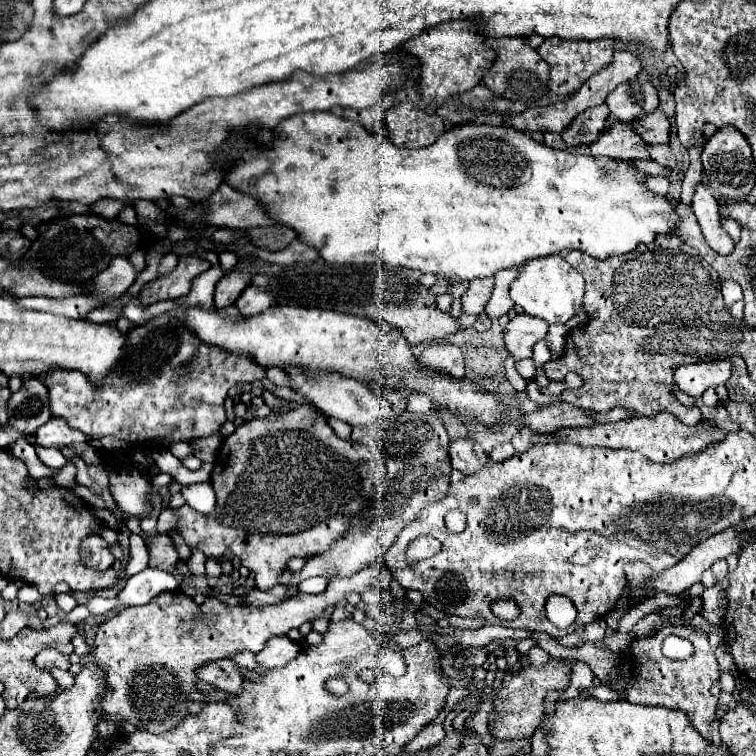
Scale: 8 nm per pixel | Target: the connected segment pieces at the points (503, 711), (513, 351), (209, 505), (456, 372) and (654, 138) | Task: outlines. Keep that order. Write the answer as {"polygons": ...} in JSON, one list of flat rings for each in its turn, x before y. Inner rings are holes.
{"polygons":[[[551,661,545,667,519,665,515,671,507,673,503,677,503,687,499,691,495,691,495,695,493,695,495,719,489,725,489,733,499,741,507,741,507,739,517,741,523,737,531,737,533,731,541,725,541,721,545,717,545,707,543,707,545,693,553,691,553,689,559,689,559,691,567,689,569,677,571,677,571,667,567,667,563,663,555,663,555,661]],[[519,313,505,327,505,349,515,361,531,357,533,345,547,335,547,321]],[[209,481,181,487,181,495,189,507,193,507,195,511,199,511,203,515,207,515,215,507,215,493,213,493,213,487]],[[433,343,419,355,419,365,429,371,441,371,453,379,463,377,463,355,453,343]],[[659,109,653,113,647,113,641,119,631,121,631,125,645,143,667,143,669,141,669,119]]]}

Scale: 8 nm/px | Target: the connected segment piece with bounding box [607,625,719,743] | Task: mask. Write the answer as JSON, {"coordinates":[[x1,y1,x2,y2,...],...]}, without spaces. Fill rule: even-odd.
{"coordinates":[[669,625,657,631,653,637,635,639,627,649,625,657,627,659,620,666,618,680,609,683,607,687,613,689,619,695,619,699,631,701,631,703,659,705,659,707,683,711,689,717,691,725,703,735,703,739,711,743,711,721,715,719,717,699,711,695,709,689,719,679,719,669,717,669,717,659,713,655,713,649,709,647,709,641,707,641,707,633,693,627],[667,635,689,639,695,647,693,657,683,661,671,661,665,655,661,655,661,643]]}

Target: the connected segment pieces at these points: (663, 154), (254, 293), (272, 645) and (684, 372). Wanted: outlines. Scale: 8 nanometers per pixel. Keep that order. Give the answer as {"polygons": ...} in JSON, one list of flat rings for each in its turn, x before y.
{"polygons":[[[647,145,647,153,649,153,649,159,667,167,667,169,675,169,675,157,669,149,669,145]],[[247,287,235,305,245,317,255,317,271,307,271,297,263,287]],[[286,635,274,636,268,640,263,651,257,655,257,663,265,669,285,667,291,659,295,659,301,653,301,645,291,641]],[[723,359,723,361,709,361,709,363,679,365,673,373,673,381,683,393,699,399,707,387,725,385,729,375,731,375,731,361]]]}

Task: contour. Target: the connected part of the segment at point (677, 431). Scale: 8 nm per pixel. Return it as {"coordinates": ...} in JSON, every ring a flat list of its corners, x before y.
{"coordinates":[[659,413,653,417,631,417,627,421,617,421,617,423,595,423,591,427,577,427,577,429,561,429,553,435,539,435,537,443,545,445,549,441,563,441,563,443,573,443,581,447,609,447,609,449,631,449,643,453,647,459,655,463,673,463,675,459,695,455,709,445,721,441,725,438,725,431,713,427,711,423,703,421,695,427,689,427,681,421,677,421,671,413]]}

